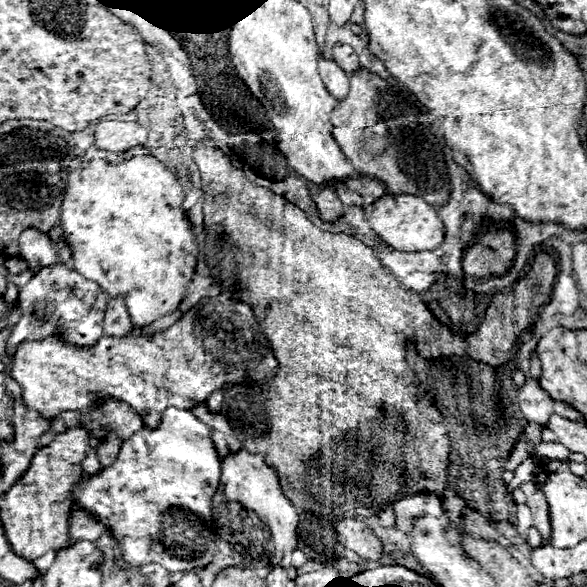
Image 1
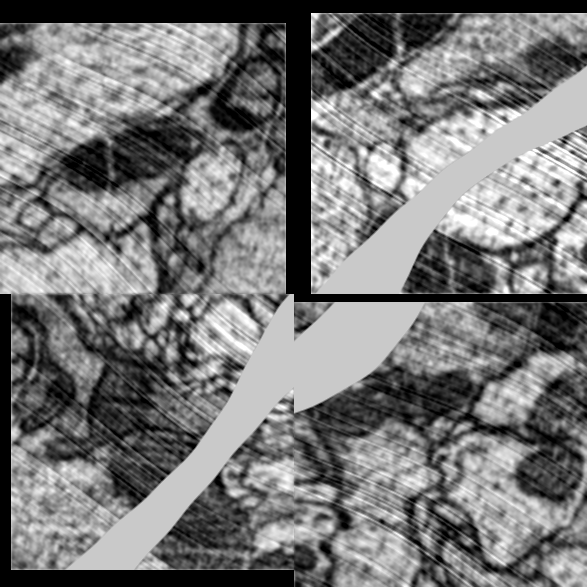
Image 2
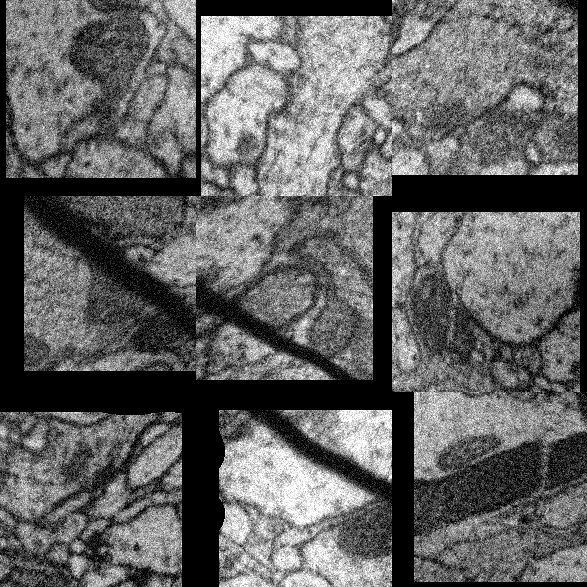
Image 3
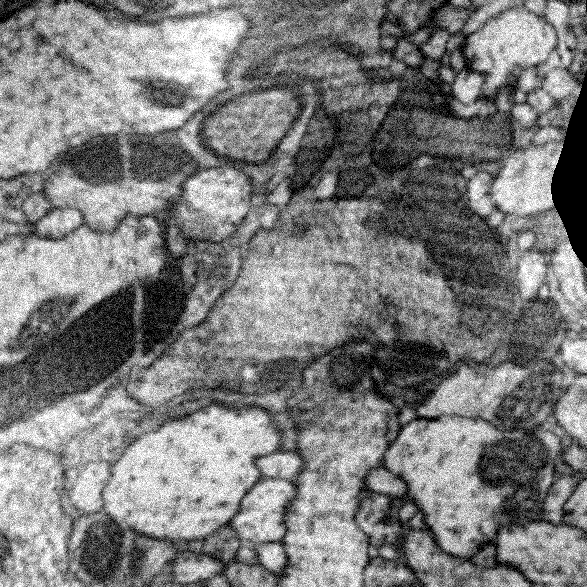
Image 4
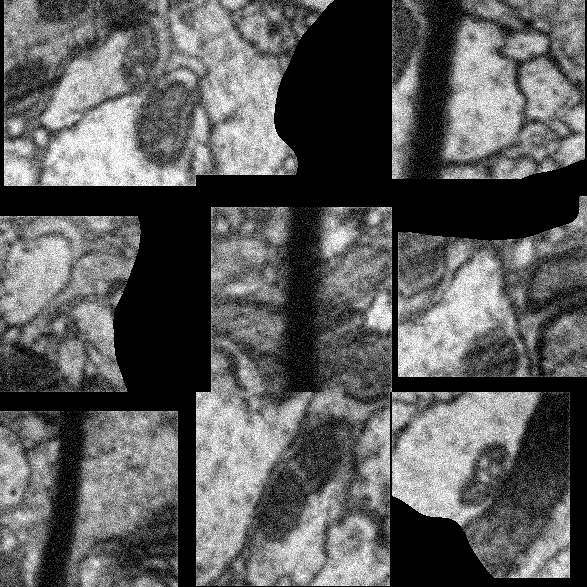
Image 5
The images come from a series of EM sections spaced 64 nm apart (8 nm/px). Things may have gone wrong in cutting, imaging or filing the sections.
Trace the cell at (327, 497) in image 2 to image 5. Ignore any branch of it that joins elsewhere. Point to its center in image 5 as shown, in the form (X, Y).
(523, 47)

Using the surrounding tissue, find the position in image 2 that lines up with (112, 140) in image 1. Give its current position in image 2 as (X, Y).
(394, 168)

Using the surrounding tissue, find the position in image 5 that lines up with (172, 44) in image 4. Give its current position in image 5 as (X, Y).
(470, 297)

